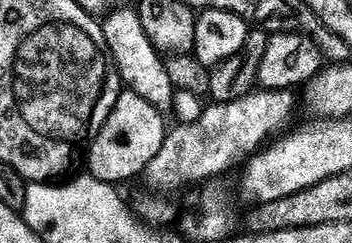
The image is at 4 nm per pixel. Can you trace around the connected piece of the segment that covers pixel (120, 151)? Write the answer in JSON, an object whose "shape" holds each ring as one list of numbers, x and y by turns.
{"shape":[[123,91,123,94,116,99,111,114,104,119,99,134,95,138,92,136,86,146,86,172,98,181,108,183,129,181,135,176,138,178,144,174,147,164,161,149,165,136,163,117,164,114,149,103,145,103,145,99,141,99,141,95]]}

